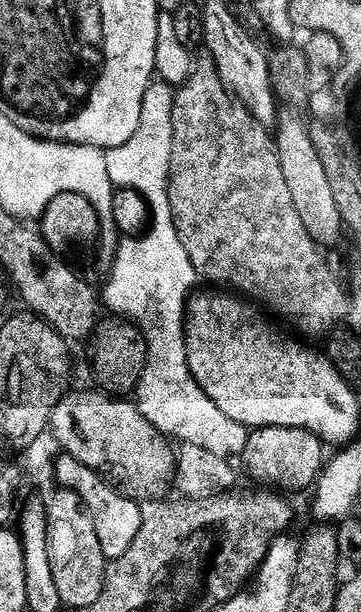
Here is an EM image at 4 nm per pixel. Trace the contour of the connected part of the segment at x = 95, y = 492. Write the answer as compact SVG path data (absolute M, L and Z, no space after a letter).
M61 454L56 459L56 482L61 489L76 492L80 496L94 522L94 530L98 532L98 542L102 542L105 561L111 562L122 558L122 554L130 550L134 538L138 538L140 533L144 521L141 505L133 497L126 496L113 487L101 473L90 470L85 464L78 462L78 458L67 454Z

